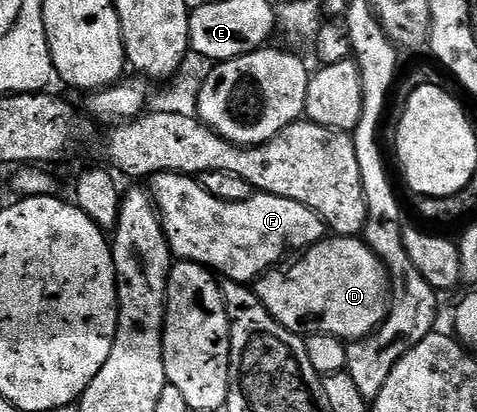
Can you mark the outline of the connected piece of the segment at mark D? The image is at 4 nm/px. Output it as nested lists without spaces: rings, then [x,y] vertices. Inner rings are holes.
[[[330,235],[295,261],[295,265],[263,273],[256,282],[260,303],[288,331],[299,335],[327,333],[349,343],[370,336],[390,314],[389,276],[365,240]]]

